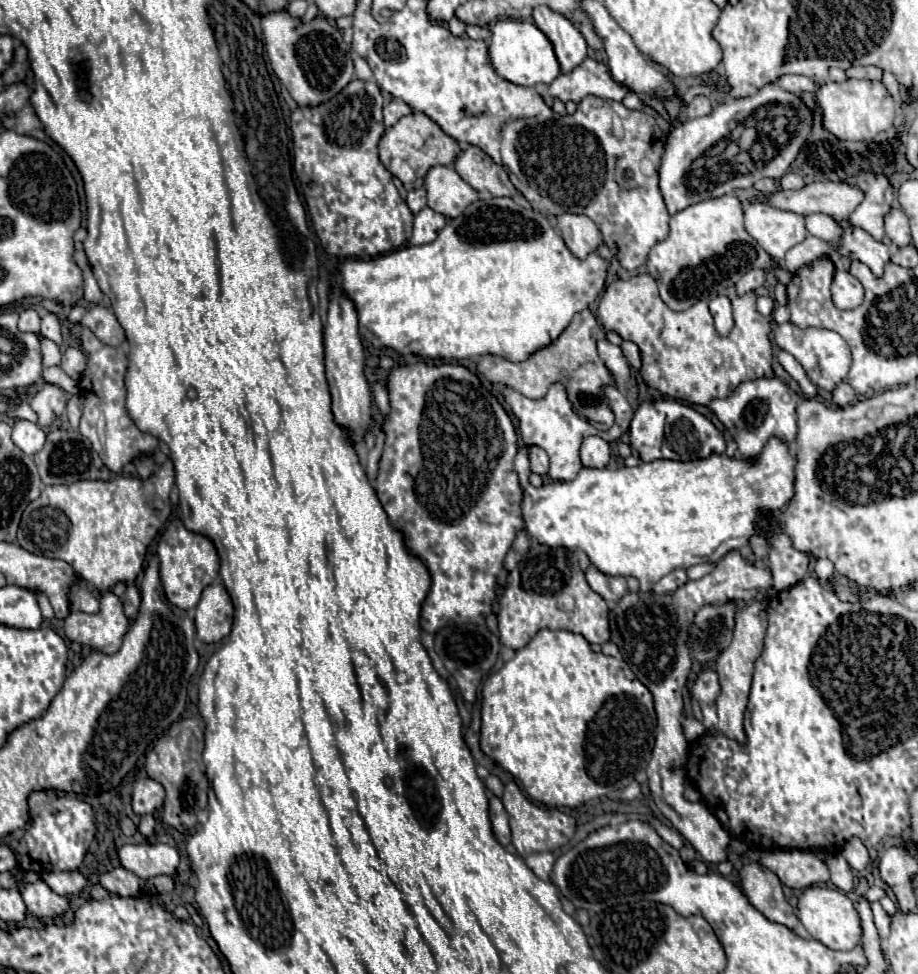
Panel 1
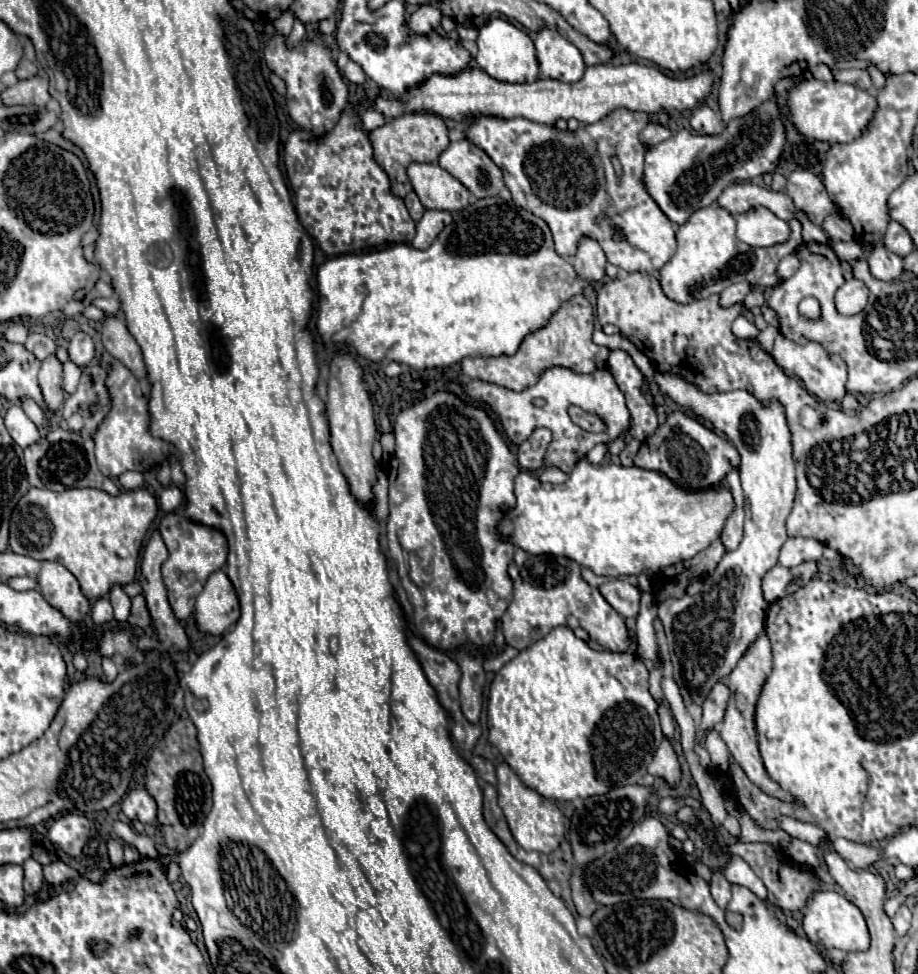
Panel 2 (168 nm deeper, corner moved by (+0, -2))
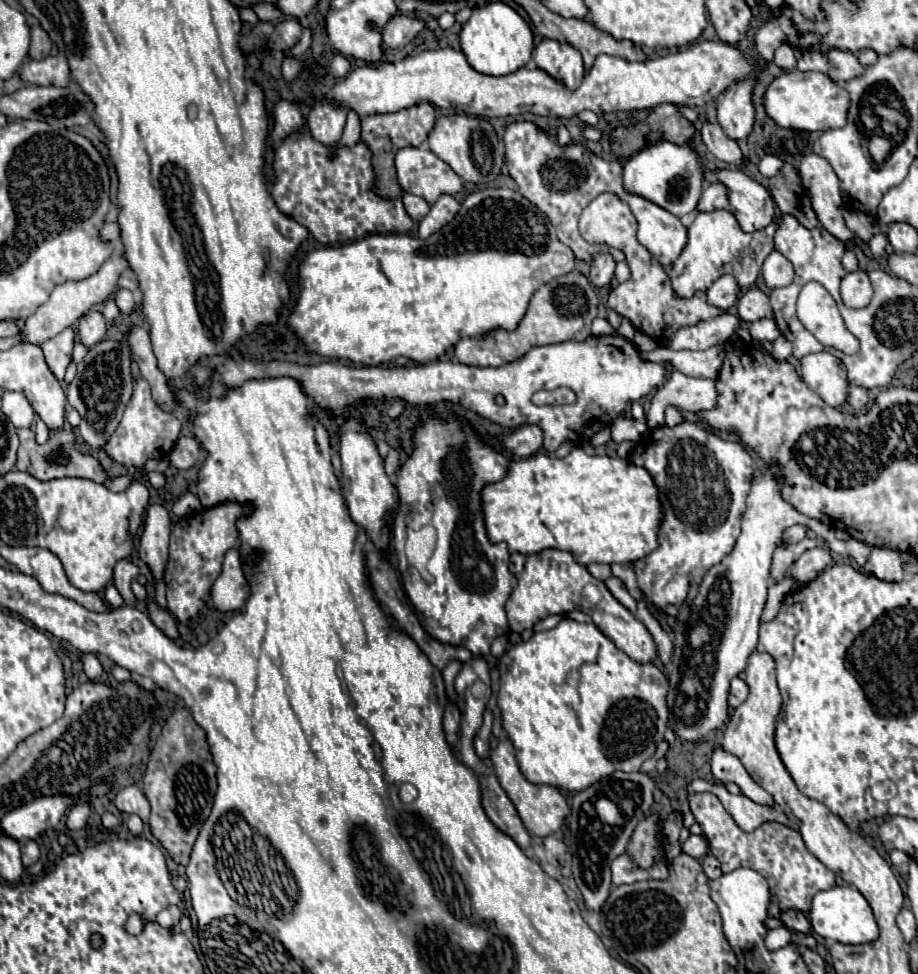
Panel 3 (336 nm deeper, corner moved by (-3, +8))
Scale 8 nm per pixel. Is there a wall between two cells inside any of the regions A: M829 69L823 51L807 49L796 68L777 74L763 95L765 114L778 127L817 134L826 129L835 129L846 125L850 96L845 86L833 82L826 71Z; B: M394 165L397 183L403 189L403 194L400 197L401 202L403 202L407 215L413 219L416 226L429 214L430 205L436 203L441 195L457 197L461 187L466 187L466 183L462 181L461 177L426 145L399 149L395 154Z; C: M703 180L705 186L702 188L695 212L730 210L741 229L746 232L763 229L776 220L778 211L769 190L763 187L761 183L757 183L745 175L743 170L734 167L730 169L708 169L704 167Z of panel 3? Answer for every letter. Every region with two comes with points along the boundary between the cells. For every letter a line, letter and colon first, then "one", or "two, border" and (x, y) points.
A: two, border (795, 68), (810, 70), (825, 73)
B: two, border (403, 192), (416, 194), (429, 205)
C: two, border (705, 185), (715, 181), (720, 182), (725, 187), (728, 196), (728, 209)

